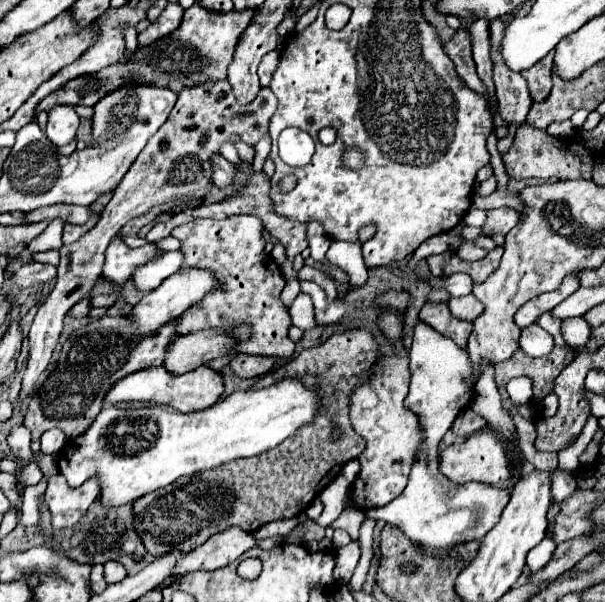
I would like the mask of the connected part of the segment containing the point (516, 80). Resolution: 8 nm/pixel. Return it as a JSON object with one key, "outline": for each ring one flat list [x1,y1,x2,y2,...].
{"outline":[[500,20,490,22,490,36,492,36,492,62,494,62,494,84,498,96,498,114,510,124,526,122,526,114,530,112,532,98,524,78,504,66,500,62,498,46,504,36,504,24]]}

